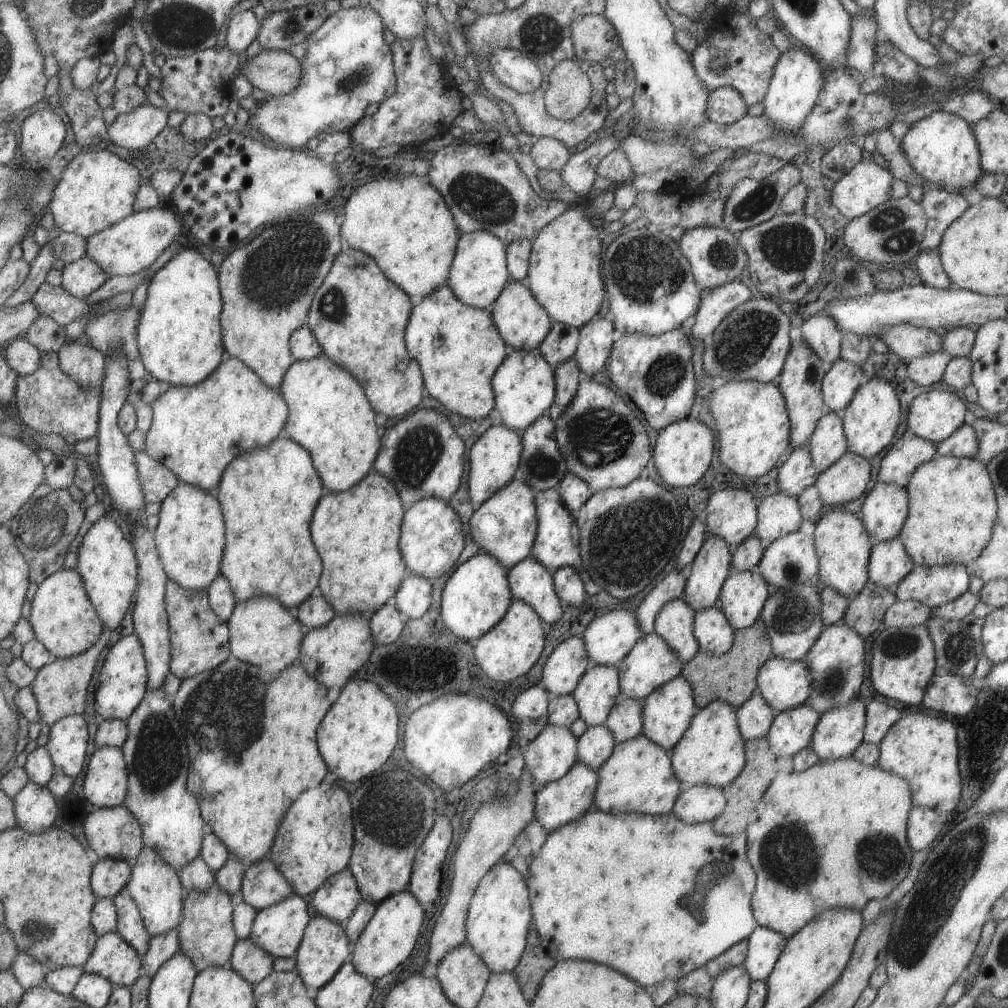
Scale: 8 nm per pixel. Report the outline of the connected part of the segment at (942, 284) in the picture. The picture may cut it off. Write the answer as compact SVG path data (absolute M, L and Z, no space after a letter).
M938 248L920 251L914 266L922 284L938 289L955 287L943 270Z

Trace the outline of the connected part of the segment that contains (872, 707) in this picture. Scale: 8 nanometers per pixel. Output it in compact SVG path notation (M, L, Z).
M869 698L864 702L866 719L862 740L866 743L878 744L892 724L895 724L901 714L893 706Z

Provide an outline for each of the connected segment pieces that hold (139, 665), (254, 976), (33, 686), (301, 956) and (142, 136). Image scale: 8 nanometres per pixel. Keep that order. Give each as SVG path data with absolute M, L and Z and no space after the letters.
M137 635L121 636L109 648L97 674L97 688L94 694L94 711L103 719L123 719L135 710L147 690L147 671L143 649Z
M247 937L235 941L230 956L230 967L252 985L272 971L273 959Z
M103 626L103 630L101 630L95 644L90 646L85 652L71 658L54 658L49 664L44 664L36 670L35 678L31 681L29 687L38 706L41 725L47 724L50 727L55 721L64 716L80 715L83 712L87 686L89 686L89 680L93 676L97 656L99 656L99 653L105 646L110 631L107 626Z
M313 916L304 928L302 939L294 954L296 972L301 977L305 988L317 990L331 980L339 967L348 961L351 954L351 944L345 934L343 924L328 919L326 916Z
M147 101L129 113L121 113L106 128L109 141L124 149L139 150L146 147L166 125L167 113Z

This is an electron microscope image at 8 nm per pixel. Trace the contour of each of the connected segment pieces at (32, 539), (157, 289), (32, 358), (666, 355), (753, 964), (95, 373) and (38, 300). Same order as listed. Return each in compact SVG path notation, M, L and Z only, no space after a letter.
M52 489L45 496L30 496L13 519L5 525L28 566L28 582L38 585L46 576L64 568L68 544L77 534L84 517L84 508L73 500L67 489Z
M180 247L149 280L136 328L139 356L153 379L173 386L205 380L224 359L220 297L215 268L199 252Z
M17 337L4 346L7 366L17 375L31 374L39 365L41 353L27 339Z
M679 328L658 335L620 335L611 345L605 371L617 390L634 402L653 430L689 416L696 394L692 346Z
M756 925L746 939L748 949L742 965L751 982L764 981L773 970L787 938L770 928Z
M82 339L68 340L57 352L60 369L84 387L99 387L102 381L104 354Z
M45 282L33 294L31 301L39 315L51 318L59 326L75 320L75 318L92 311L94 305L87 305L84 298L71 296L63 287L53 287Z

